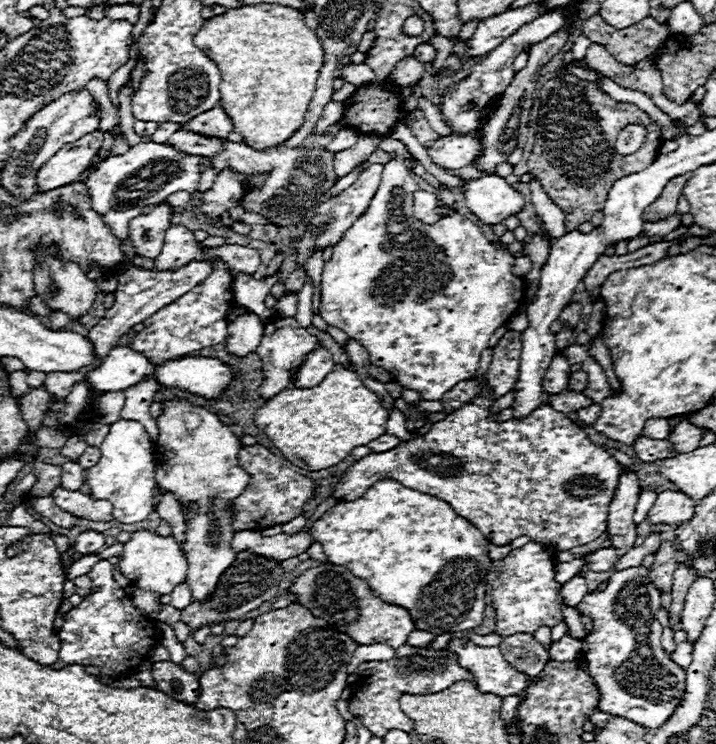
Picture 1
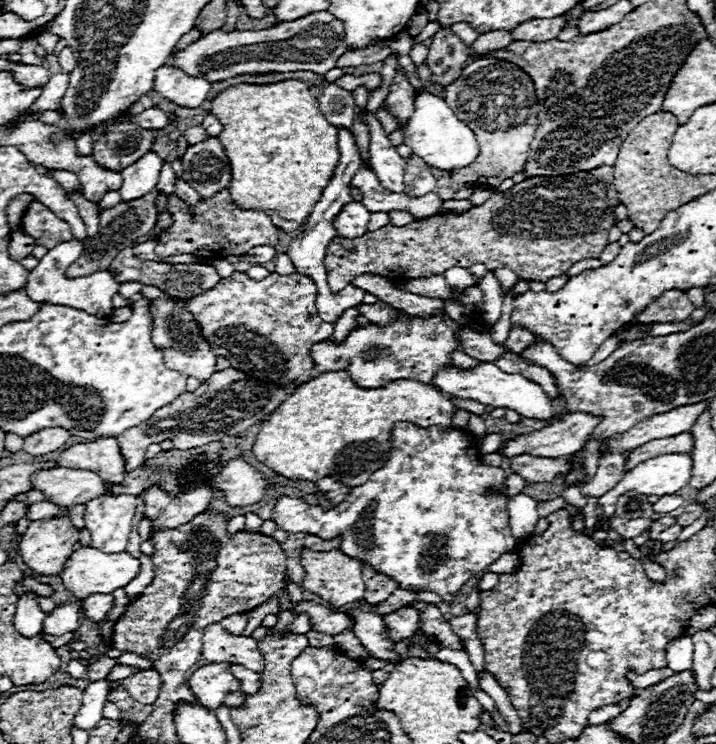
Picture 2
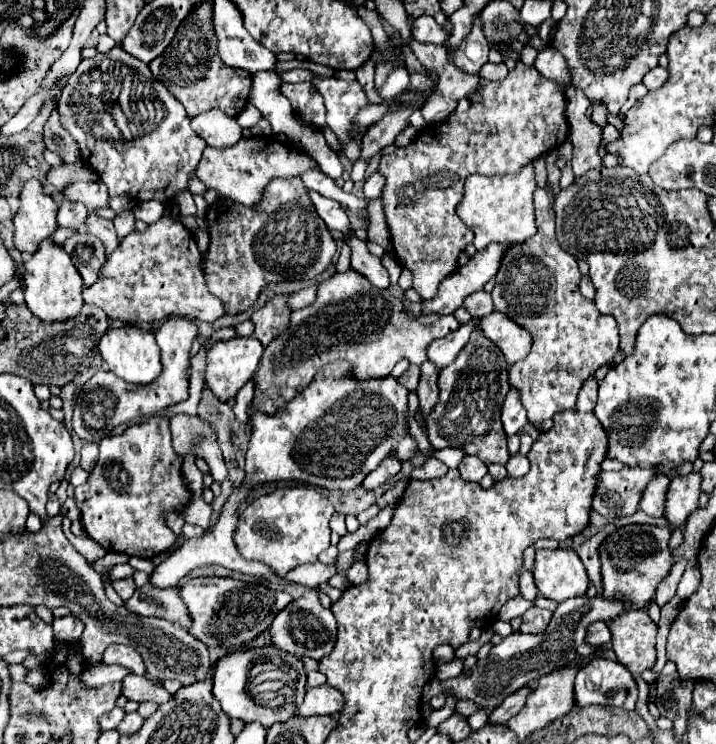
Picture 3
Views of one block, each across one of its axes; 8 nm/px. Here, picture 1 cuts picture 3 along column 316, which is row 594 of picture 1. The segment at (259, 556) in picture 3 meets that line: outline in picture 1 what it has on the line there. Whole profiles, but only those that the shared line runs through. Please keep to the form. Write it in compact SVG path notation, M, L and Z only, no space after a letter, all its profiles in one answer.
M528 542L522 548L512 550L506 558L506 570L492 582L492 606L496 610L496 632L500 636L510 636L514 632L534 634L538 626L556 626L562 618L560 606L564 604L558 594L558 582L554 580L554 548Z

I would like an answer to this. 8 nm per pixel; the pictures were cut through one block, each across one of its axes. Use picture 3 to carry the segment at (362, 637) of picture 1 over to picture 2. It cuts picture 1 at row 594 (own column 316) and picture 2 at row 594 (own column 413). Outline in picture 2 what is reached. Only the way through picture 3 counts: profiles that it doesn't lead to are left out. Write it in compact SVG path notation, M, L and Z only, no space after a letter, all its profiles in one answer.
M302 550L302 566L304 566L304 572L306 572L304 580L302 580L302 588L306 588L312 594L318 594L322 600L330 602L332 606L356 602L366 592L366 584L364 584L364 578L362 578L362 564L358 560L348 558L340 550L330 550L330 552Z

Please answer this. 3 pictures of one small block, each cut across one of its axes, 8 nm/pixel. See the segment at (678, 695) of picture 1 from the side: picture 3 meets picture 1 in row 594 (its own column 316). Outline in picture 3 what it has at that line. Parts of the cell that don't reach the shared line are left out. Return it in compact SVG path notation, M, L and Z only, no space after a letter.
M310 588L300 598L292 600L280 614L276 614L272 626L270 626L270 638L272 644L284 652L290 652L294 656L310 656L314 660L322 660L328 656L336 642L336 618L330 612L330 608L324 608L320 604L320 588Z

